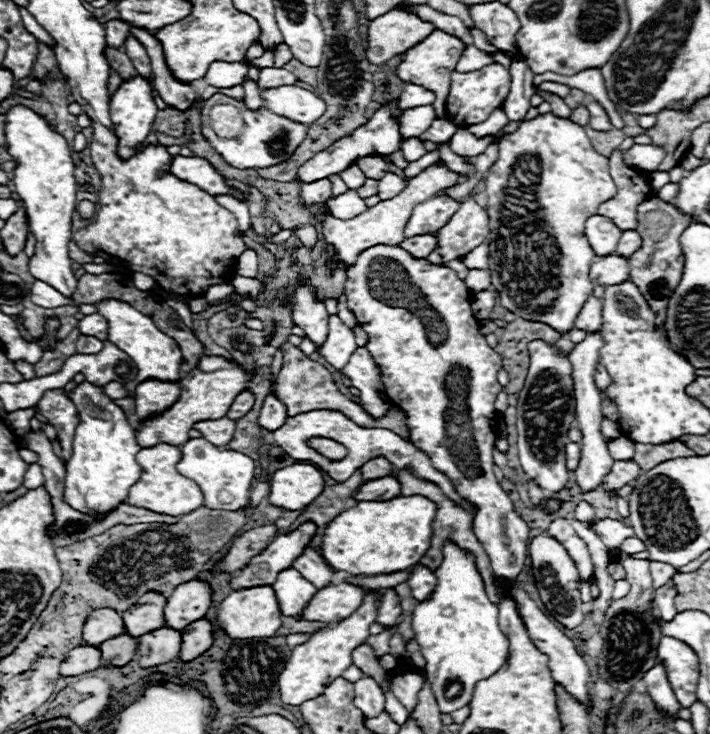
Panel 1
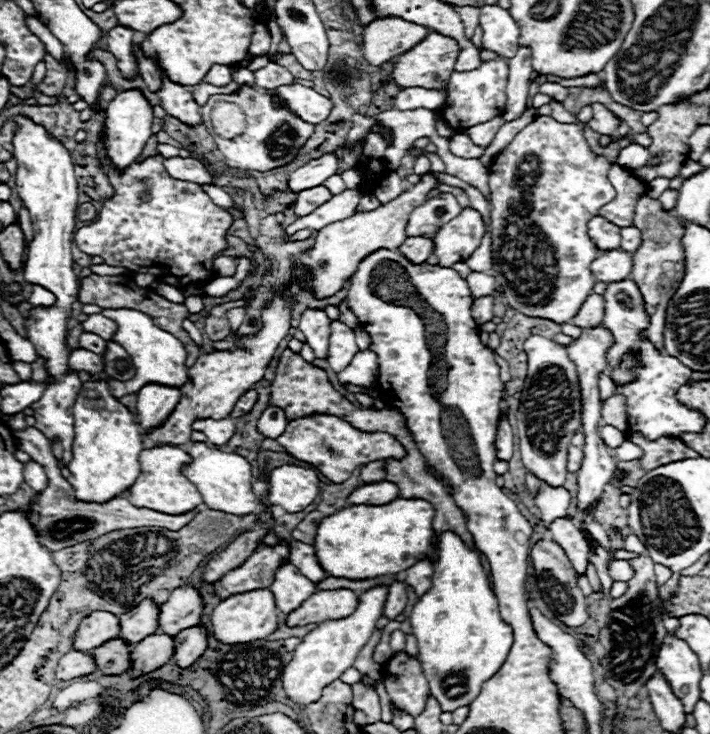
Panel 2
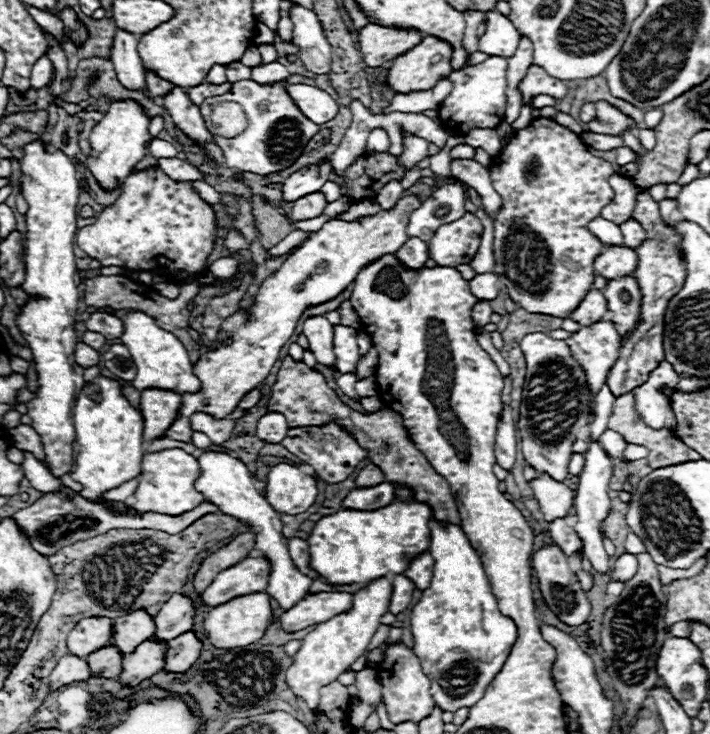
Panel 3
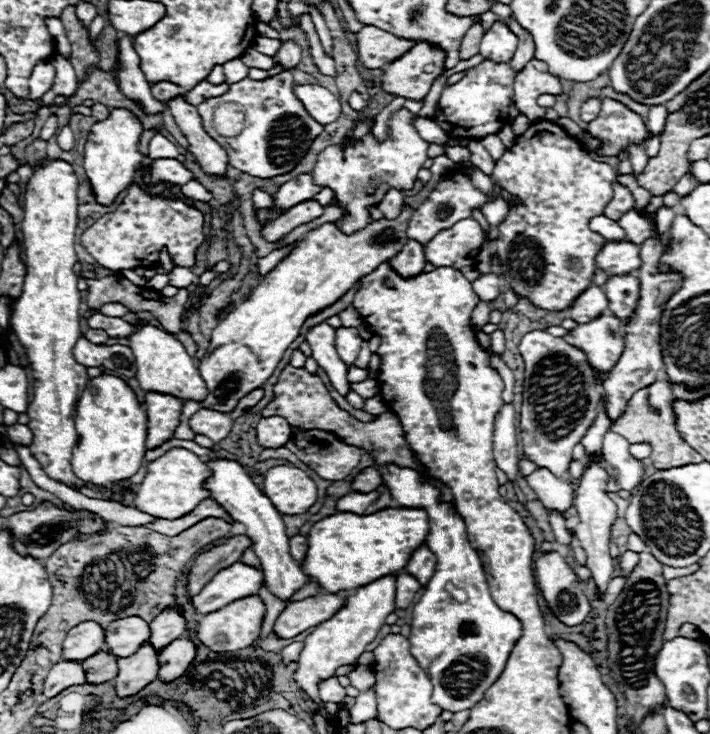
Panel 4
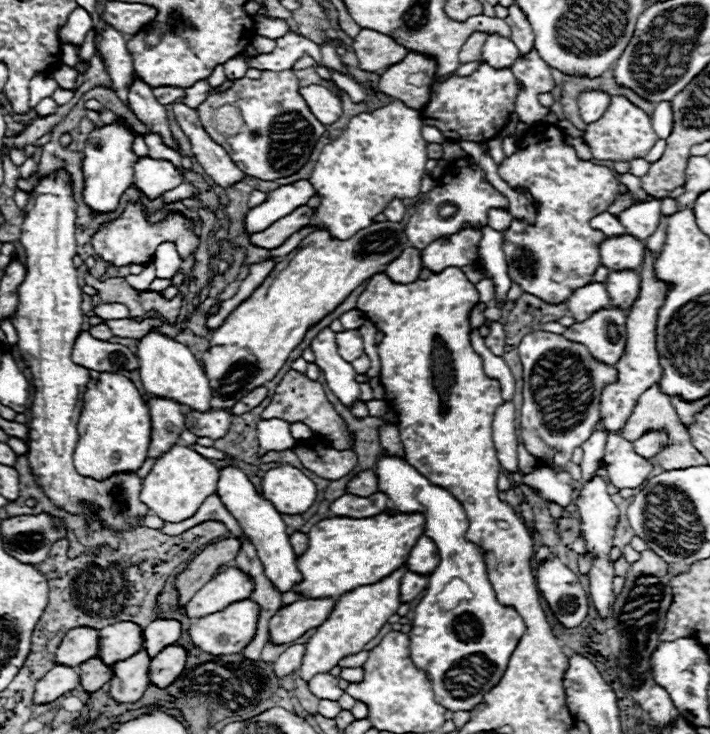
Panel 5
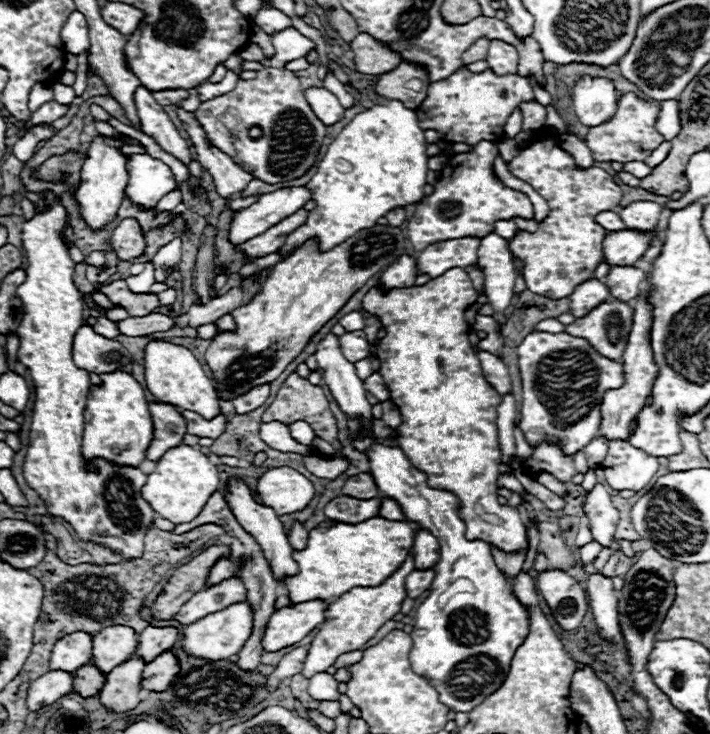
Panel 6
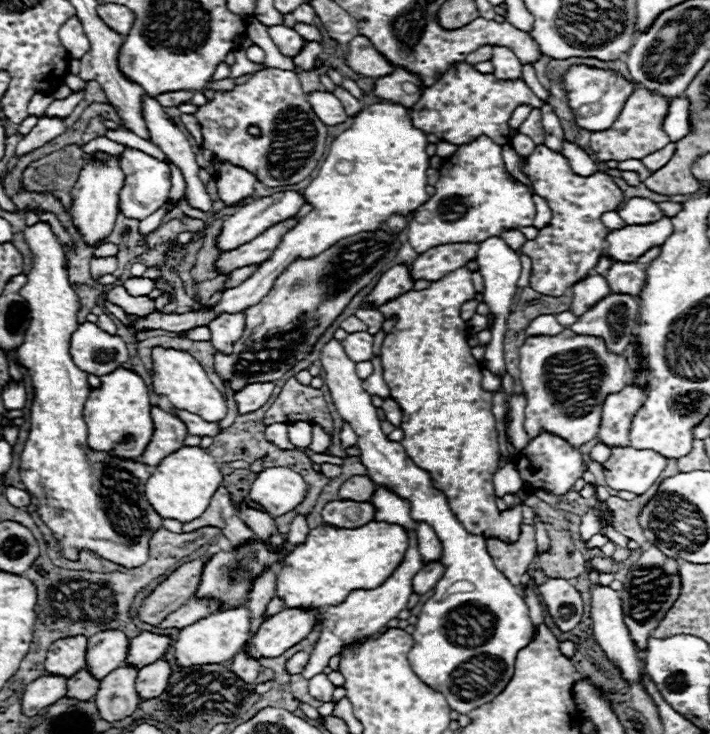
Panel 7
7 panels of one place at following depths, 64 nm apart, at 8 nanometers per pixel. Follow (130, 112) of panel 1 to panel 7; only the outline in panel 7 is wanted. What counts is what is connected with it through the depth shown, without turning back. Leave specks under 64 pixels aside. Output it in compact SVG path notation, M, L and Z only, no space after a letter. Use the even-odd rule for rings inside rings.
M94 154L92 162L84 166L80 172L80 178L76 186L72 188L72 206L70 206L70 216L80 232L82 240L88 246L94 246L96 242L108 238L108 234L114 228L114 220L118 216L118 192L124 184L124 174L118 168L118 162L110 154Z

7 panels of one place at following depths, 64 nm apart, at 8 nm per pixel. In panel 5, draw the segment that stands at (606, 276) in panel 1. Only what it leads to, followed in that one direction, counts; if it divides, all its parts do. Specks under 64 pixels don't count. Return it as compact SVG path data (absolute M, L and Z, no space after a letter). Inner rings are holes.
M622 234L616 238L606 238L600 244L602 264L610 270L636 270L644 258L644 242Z

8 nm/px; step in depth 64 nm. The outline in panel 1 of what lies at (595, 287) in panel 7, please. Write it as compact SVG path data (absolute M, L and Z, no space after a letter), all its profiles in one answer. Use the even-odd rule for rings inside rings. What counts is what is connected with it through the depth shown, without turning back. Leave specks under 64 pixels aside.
M590 296L588 302L582 306L582 310L574 322L574 328L580 328L584 332L602 328L602 304L596 296Z

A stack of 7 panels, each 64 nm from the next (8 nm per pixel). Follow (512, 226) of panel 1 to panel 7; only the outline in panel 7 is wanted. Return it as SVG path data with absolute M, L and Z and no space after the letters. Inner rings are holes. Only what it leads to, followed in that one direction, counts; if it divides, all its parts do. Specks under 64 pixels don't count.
M544 144L534 148L528 162L522 164L522 170L532 180L536 194L542 196L552 210L550 224L542 228L534 240L526 240L522 248L522 254L532 258L530 286L540 294L560 296L586 278L598 264L608 236L600 214L604 214L604 210L618 210L624 196L608 174L596 172L592 176L578 176L570 170L562 154L552 152Z

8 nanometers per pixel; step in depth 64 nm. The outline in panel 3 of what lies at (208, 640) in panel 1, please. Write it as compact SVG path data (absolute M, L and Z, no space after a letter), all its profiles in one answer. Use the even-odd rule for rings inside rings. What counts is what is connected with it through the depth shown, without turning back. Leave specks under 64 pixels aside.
M194 632L180 634L178 638L168 642L168 650L166 650L166 656L164 656L166 658L164 670L180 674L196 662L200 652L202 652L202 642L194 636Z

